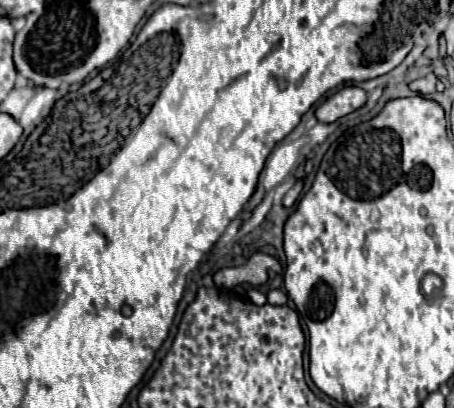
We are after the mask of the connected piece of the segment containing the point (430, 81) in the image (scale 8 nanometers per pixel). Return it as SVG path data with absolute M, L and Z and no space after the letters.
M428 74L416 82L410 84L412 90L416 90L420 96L430 96L434 90L436 90L436 76L434 74Z

